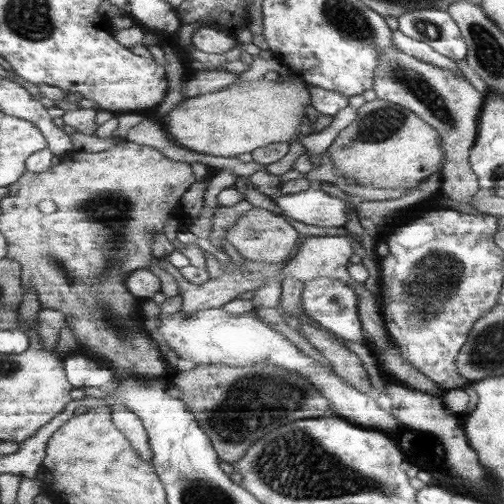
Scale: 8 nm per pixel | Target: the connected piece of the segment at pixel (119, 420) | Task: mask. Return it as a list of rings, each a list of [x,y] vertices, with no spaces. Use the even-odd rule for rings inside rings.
[[[120,404],[111,405],[112,418],[116,427],[128,436],[131,444],[141,453],[141,456],[148,461],[153,458],[153,451],[150,447],[149,435],[144,422],[130,408]]]

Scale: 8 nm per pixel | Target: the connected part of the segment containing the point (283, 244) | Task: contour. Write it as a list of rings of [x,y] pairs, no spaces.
[[[255,207],[240,216],[237,222],[227,228],[226,240],[247,260],[263,264],[282,264],[291,256],[299,242],[299,232],[285,220],[275,215],[271,210]]]

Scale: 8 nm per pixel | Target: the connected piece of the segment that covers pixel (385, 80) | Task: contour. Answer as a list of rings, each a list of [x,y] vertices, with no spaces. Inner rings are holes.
[[[385,48],[381,52],[375,72],[376,97],[388,100],[417,114],[426,124],[440,133],[447,151],[446,165],[441,171],[439,196],[446,196],[455,202],[474,206],[475,195],[481,192],[477,173],[472,169],[470,156],[475,146],[481,114],[486,97],[463,76],[445,68],[427,64],[415,56],[405,54],[399,48]]]

